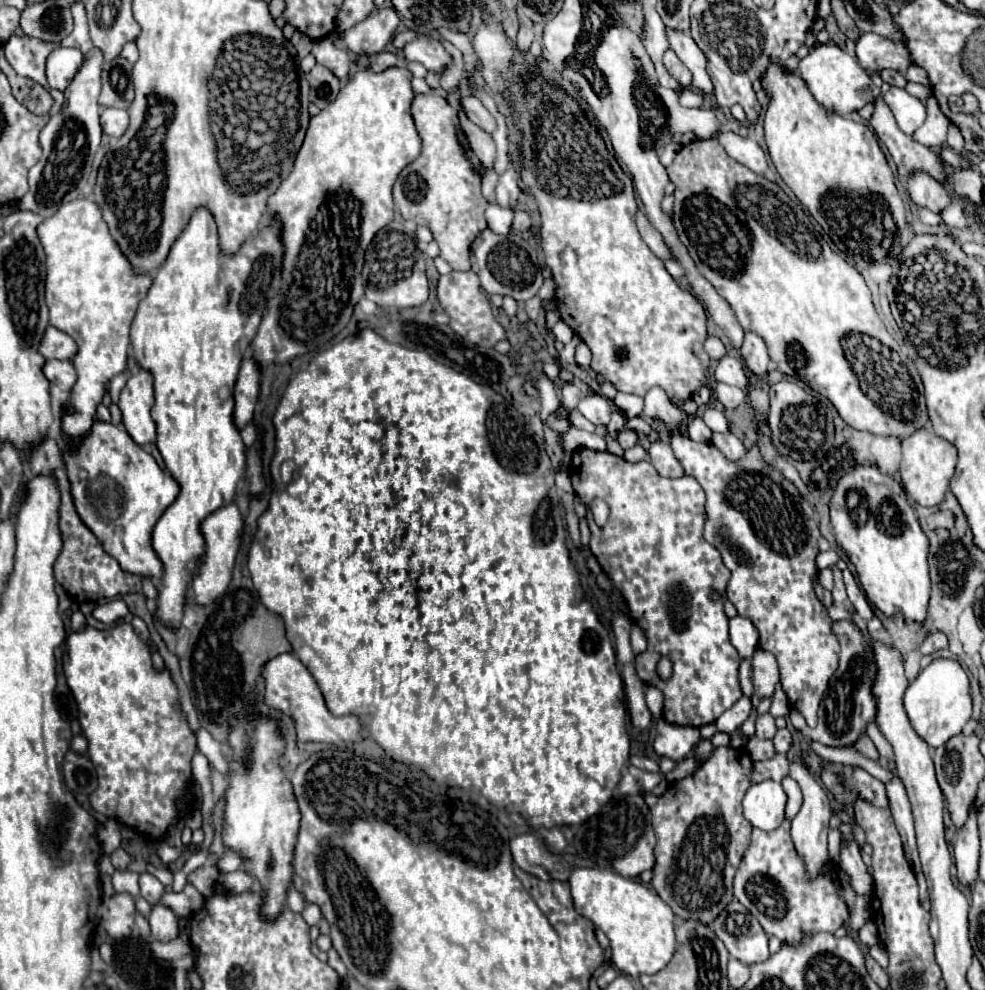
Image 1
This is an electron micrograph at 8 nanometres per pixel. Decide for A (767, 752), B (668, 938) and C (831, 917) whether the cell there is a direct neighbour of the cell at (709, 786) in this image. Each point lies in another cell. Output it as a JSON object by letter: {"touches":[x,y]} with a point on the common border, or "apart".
{"A":{"touches":[749,754]},"B":{"touches":[663,901]},"C":{"touches":[740,863]}}

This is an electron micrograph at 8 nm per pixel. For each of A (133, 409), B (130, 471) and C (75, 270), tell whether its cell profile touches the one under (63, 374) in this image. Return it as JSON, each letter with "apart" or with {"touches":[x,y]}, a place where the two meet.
{"A":"apart","B":"apart","C":{"touches":[76,375]}}

